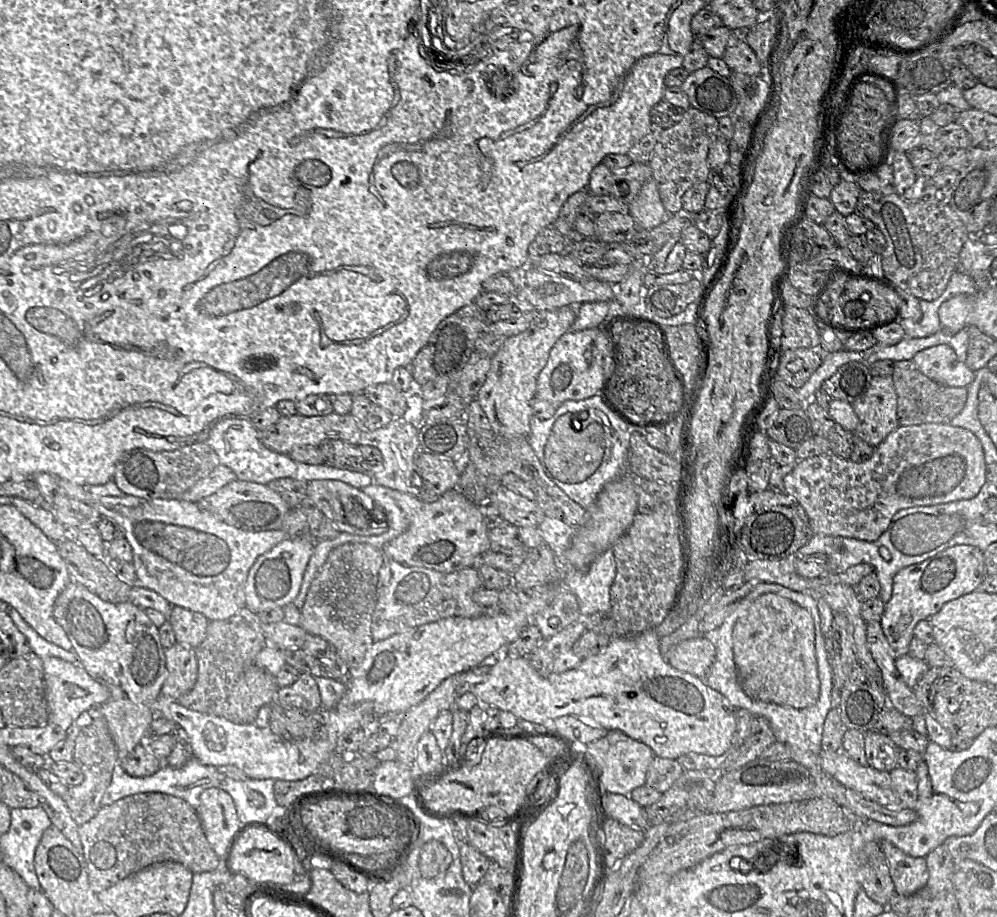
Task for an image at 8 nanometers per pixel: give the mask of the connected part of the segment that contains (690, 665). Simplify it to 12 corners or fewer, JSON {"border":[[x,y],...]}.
{"border":[[705,636],[672,646],[675,669],[704,678],[715,661]]}

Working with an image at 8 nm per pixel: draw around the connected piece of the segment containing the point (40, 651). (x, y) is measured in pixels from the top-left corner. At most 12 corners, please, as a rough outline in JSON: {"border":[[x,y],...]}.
{"border":[[15,609],[6,614],[25,636],[32,653],[78,664],[73,650],[64,650],[43,639]]}

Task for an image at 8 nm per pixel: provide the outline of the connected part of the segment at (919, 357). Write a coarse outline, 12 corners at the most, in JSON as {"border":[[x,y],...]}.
{"border":[[946,344],[912,360],[945,386],[967,387],[975,372]]}

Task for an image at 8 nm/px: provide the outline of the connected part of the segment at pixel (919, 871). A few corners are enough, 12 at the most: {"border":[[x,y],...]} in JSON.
{"border":[[887,841],[879,845],[897,894],[927,884],[924,857],[911,857]]}

